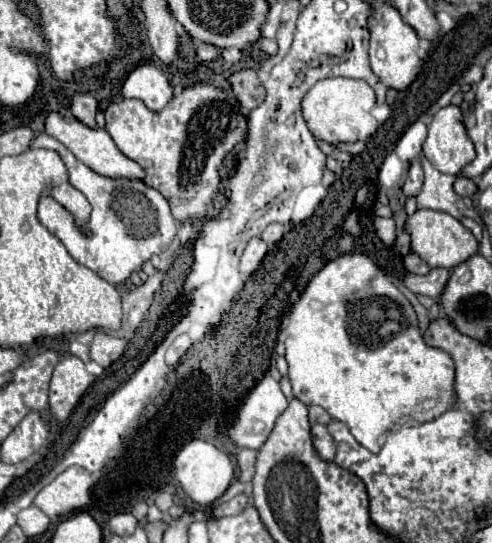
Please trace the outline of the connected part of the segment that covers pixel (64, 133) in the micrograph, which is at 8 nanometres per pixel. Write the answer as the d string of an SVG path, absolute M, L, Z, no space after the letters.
M52 110L46 116L44 132L48 136L54 136L56 140L60 140L80 162L84 162L88 168L92 168L94 172L98 172L102 176L110 176L110 178L138 178L138 180L142 180L142 168L134 160L126 158L116 148L116 144L112 142L110 134L104 128L90 128L90 126L82 124L80 120L76 120L76 118L66 118L64 114Z

